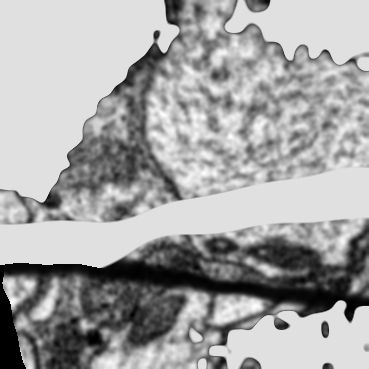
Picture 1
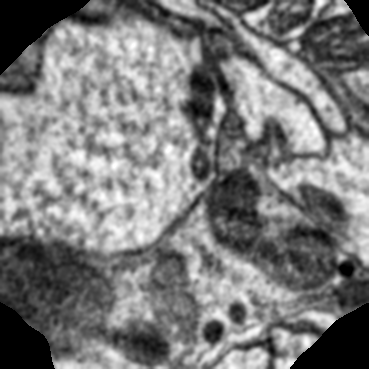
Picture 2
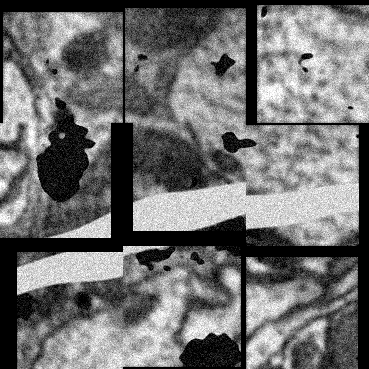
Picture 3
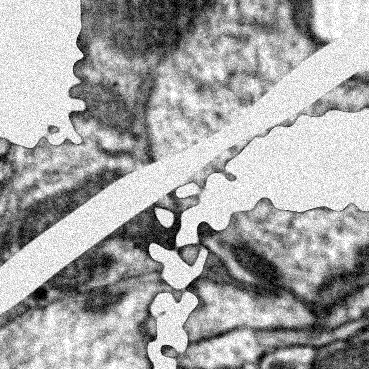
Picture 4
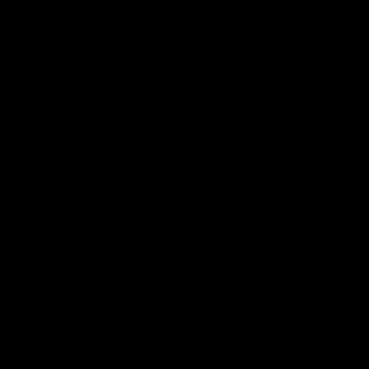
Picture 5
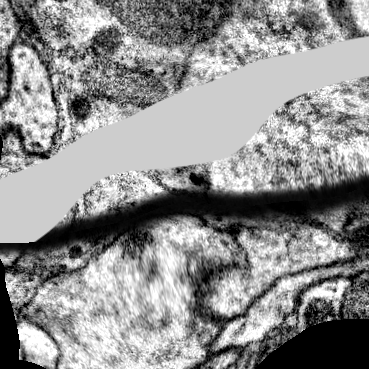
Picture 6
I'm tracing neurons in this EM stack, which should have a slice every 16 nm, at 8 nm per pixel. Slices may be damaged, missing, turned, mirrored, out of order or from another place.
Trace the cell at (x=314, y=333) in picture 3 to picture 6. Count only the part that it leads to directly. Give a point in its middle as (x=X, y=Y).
(x=319, y=308)

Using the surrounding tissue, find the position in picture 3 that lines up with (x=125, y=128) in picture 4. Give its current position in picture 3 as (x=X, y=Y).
(x=146, y=110)

